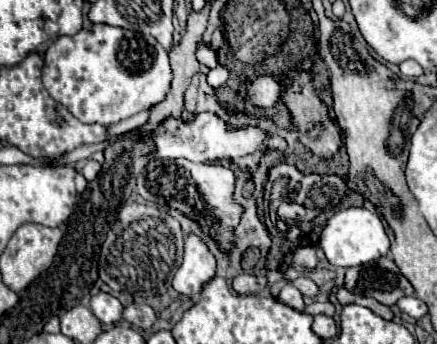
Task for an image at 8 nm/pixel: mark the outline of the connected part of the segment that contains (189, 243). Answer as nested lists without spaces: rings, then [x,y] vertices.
[[[199,236],[185,238],[183,264],[173,276],[173,288],[185,296],[195,296],[215,276],[217,260]]]

